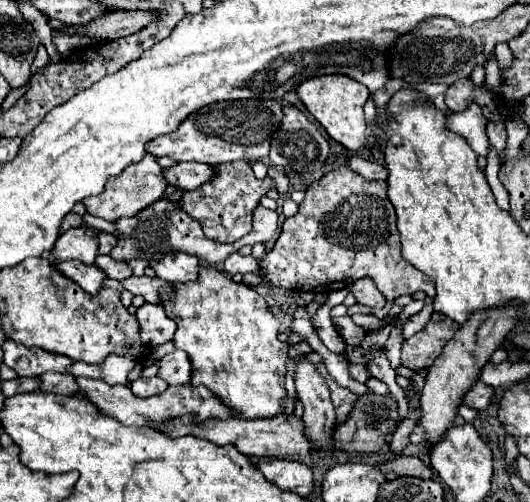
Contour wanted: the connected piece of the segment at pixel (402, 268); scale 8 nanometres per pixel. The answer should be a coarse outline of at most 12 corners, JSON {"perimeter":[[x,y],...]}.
{"perimeter":[[338,167],[306,189],[264,279],[390,301],[432,279],[400,255],[386,181]]}

